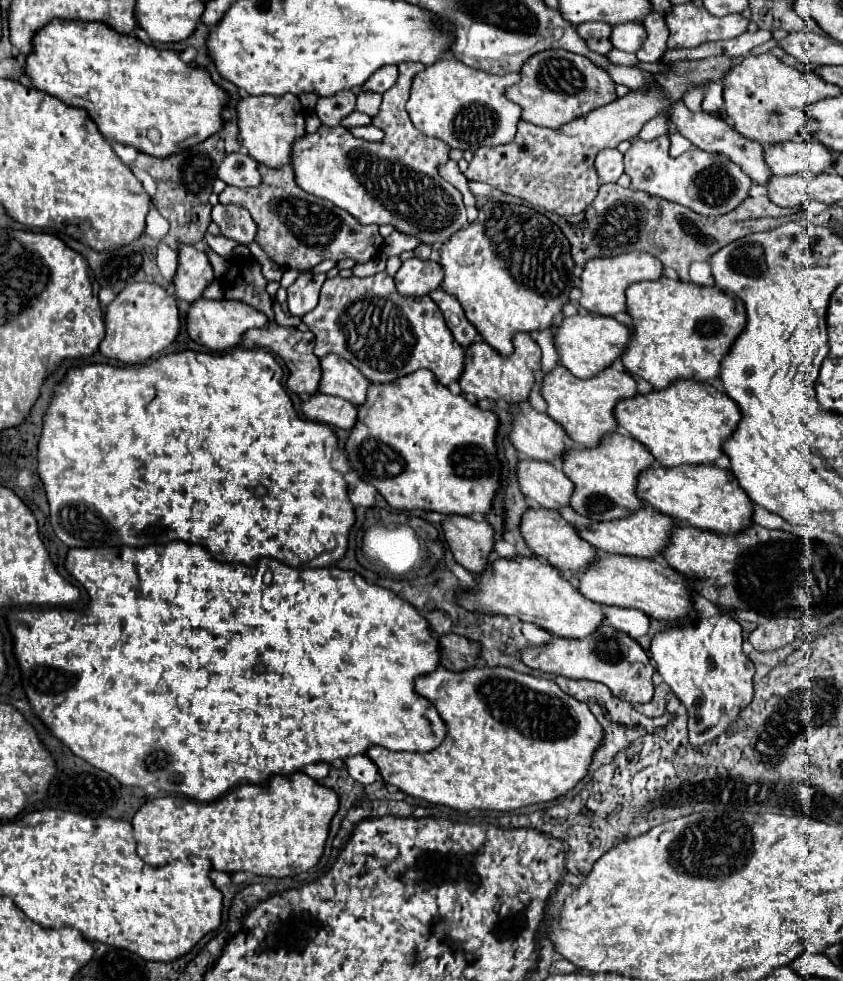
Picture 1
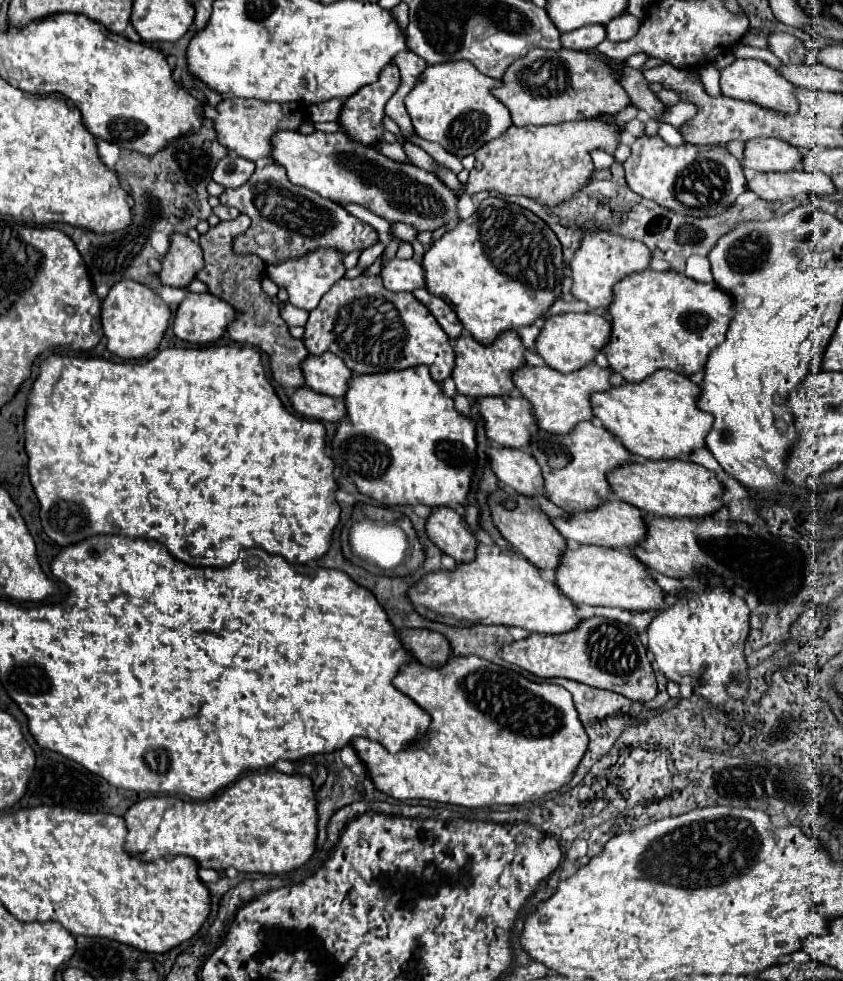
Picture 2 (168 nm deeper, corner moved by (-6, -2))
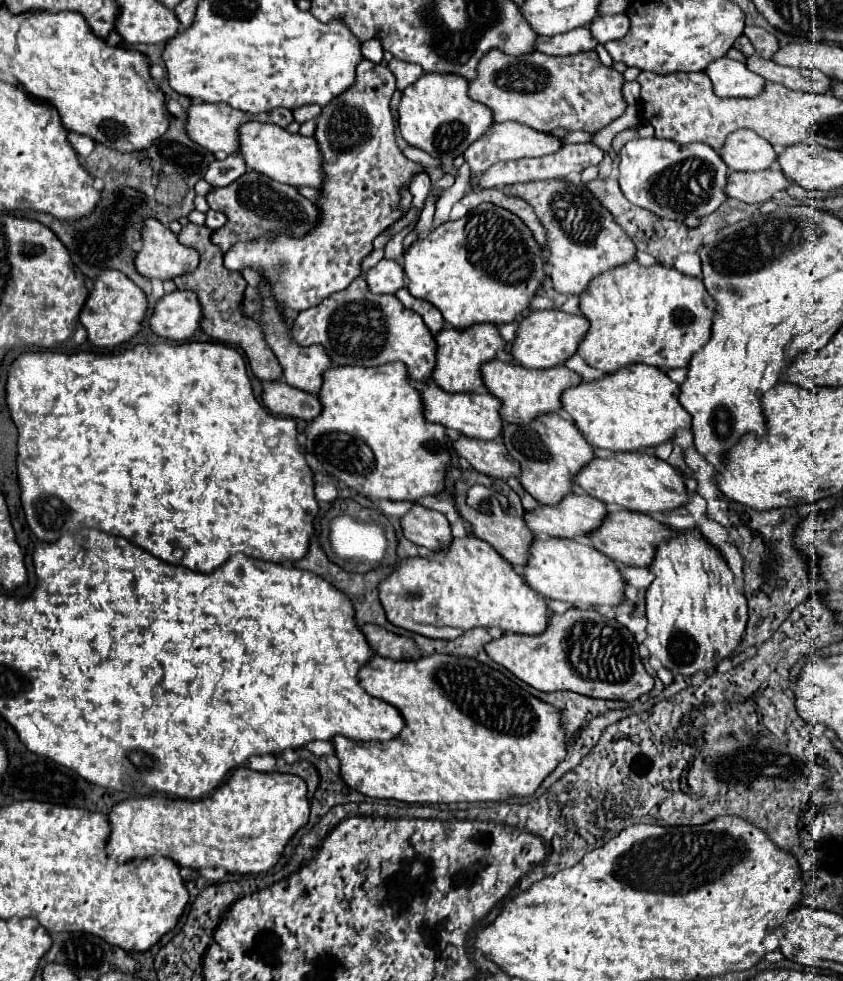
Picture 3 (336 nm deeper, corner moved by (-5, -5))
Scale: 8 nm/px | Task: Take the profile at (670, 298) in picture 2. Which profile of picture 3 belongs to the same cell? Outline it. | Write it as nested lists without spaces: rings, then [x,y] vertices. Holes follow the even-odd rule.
[[[631,261],[629,265],[621,265],[617,269],[605,271],[593,283],[587,287],[587,291],[579,297],[581,299],[581,311],[589,319],[591,329],[581,341],[577,353],[595,369],[603,373],[615,373],[617,369],[623,369],[627,365],[645,363],[645,365],[657,365],[657,367],[687,367],[689,359],[705,347],[709,341],[709,331],[713,327],[713,307],[705,303],[705,285],[701,279],[687,277],[679,273],[675,267],[663,267],[653,265],[645,267],[637,261]]]

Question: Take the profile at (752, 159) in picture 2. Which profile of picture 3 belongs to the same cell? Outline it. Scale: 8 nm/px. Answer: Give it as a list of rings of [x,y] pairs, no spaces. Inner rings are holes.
[[[749,129],[731,133],[719,155],[731,171],[763,171],[777,165],[773,145]]]

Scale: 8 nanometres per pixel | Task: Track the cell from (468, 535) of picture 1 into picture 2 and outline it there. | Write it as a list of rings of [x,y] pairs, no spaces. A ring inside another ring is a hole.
[[[448,506],[432,510],[426,518],[428,538],[456,562],[470,562],[476,554],[476,538],[462,526],[462,516]]]

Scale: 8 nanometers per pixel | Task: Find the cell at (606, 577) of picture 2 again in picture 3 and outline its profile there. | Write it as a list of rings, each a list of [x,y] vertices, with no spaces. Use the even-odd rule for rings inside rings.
[[[535,539],[525,569],[525,581],[543,597],[579,607],[617,607],[625,599],[627,585],[621,569],[607,555],[601,555],[593,545],[575,539]]]

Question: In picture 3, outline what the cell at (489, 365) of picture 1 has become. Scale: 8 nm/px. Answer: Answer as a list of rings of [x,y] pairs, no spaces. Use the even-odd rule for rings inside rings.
[[[491,323],[475,325],[465,331],[459,329],[443,329],[437,337],[437,365],[433,371],[435,383],[445,389],[447,393],[473,393],[473,391],[483,391],[485,383],[481,377],[481,365],[485,361],[491,361],[497,357],[497,351],[505,349],[505,341],[499,335],[497,327]]]

